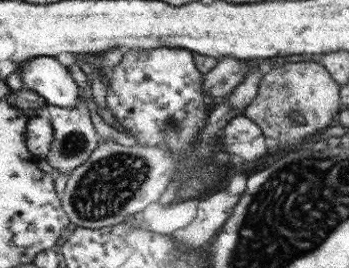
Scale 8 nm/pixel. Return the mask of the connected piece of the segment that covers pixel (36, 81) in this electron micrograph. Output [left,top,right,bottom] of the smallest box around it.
[19,57,81,108]

